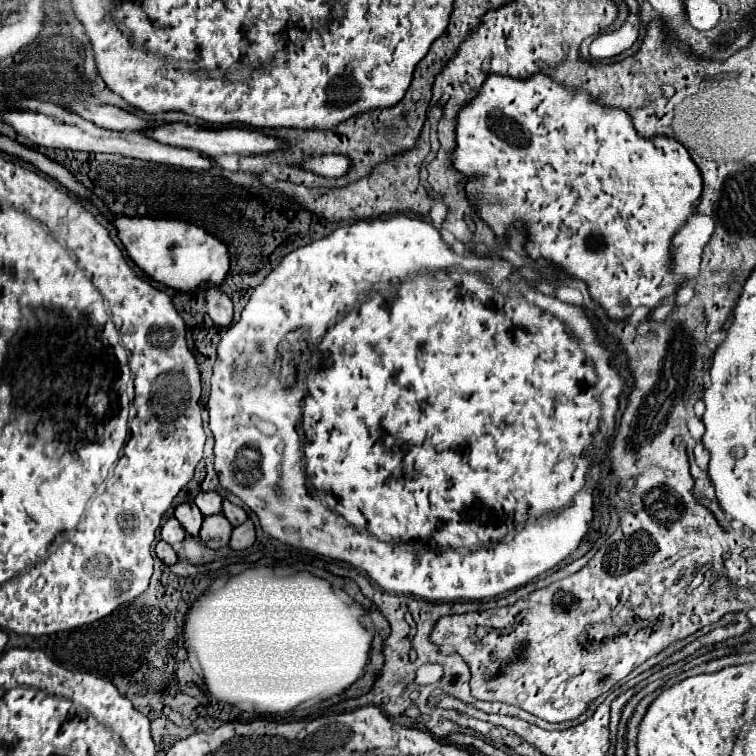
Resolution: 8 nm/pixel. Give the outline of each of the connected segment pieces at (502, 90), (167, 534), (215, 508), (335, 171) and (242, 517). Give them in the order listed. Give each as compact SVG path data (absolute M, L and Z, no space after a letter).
M535 73L527 79L515 79L509 75L487 75L483 81L483 87L479 89L479 95L471 99L469 105L463 105L457 121L455 121L455 149L451 151L451 163L453 169L459 171L465 177L465 195L475 207L477 215L493 229L495 239L505 241L509 235L509 229L513 223L523 223L527 241L525 249L531 251L531 259L547 259L555 267L559 267L563 273L567 273L573 279L585 281L589 295L595 303L599 303L607 317L613 321L627 321L637 307L647 307L649 313L653 313L657 307L663 305L663 299L675 297L683 283L687 283L685 277L677 275L673 271L673 237L679 233L679 229L687 223L691 215L697 213L697 199L701 197L701 175L697 165L691 161L687 149L679 145L671 137L655 135L655 139L641 139L641 135L631 125L631 117L627 111L617 107L607 107L597 103L587 91L581 91L579 87L567 89L565 85L551 81L543 73Z
M169 517L161 529L161 539L167 541L169 545L179 545L185 537L185 529L181 527L181 523L175 517Z
M209 491L209 493L199 493L195 497L195 503L197 507L201 509L203 515L215 515L215 513L221 513L221 495L215 493L215 491Z
M323 155L323 157L305 161L303 167L317 175L323 175L323 177L341 177L349 169L349 159L341 157L341 155Z
M223 501L223 515L233 523L233 527L247 521L247 513L241 507L237 507L237 505L229 503L229 501Z

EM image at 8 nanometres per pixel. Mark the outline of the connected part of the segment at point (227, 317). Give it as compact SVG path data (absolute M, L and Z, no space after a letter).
M215 289L207 291L207 313L215 321L215 325L229 325L233 321L233 303L225 293Z

